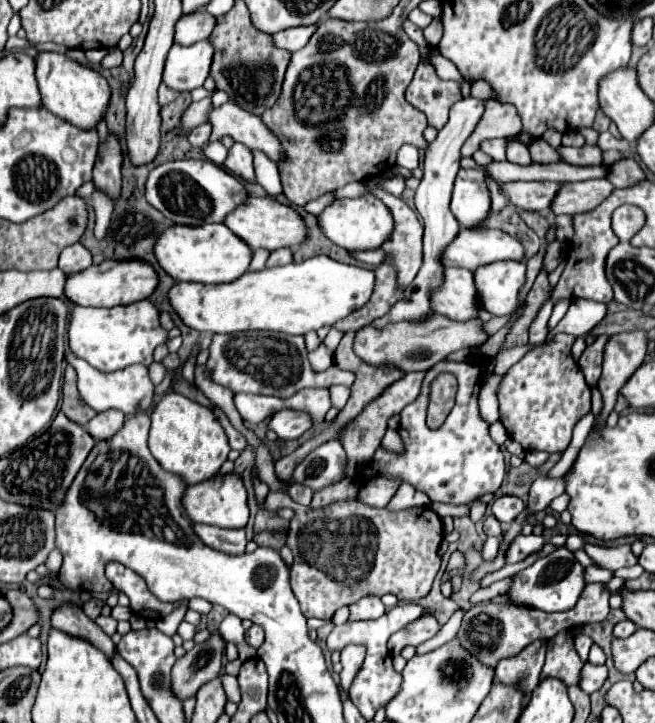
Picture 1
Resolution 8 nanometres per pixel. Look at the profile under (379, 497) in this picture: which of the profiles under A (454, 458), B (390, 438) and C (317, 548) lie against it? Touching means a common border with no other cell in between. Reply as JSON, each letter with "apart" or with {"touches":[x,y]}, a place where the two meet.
{"A":{"touches":[383,477]},"B":"apart","C":{"touches":[369,505]}}

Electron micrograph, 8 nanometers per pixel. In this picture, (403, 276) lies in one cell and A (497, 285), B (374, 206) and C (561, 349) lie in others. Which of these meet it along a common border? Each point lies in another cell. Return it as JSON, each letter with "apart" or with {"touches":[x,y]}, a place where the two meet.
{"A":"apart","B":{"touches":[391,214]},"C":"apart"}

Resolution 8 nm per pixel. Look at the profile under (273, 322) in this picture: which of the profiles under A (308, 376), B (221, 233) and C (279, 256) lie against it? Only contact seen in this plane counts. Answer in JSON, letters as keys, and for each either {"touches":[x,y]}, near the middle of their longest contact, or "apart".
{"A":{"touches":[258,330]},"B":{"touches":[212,283]},"C":{"touches":[280,265]}}

